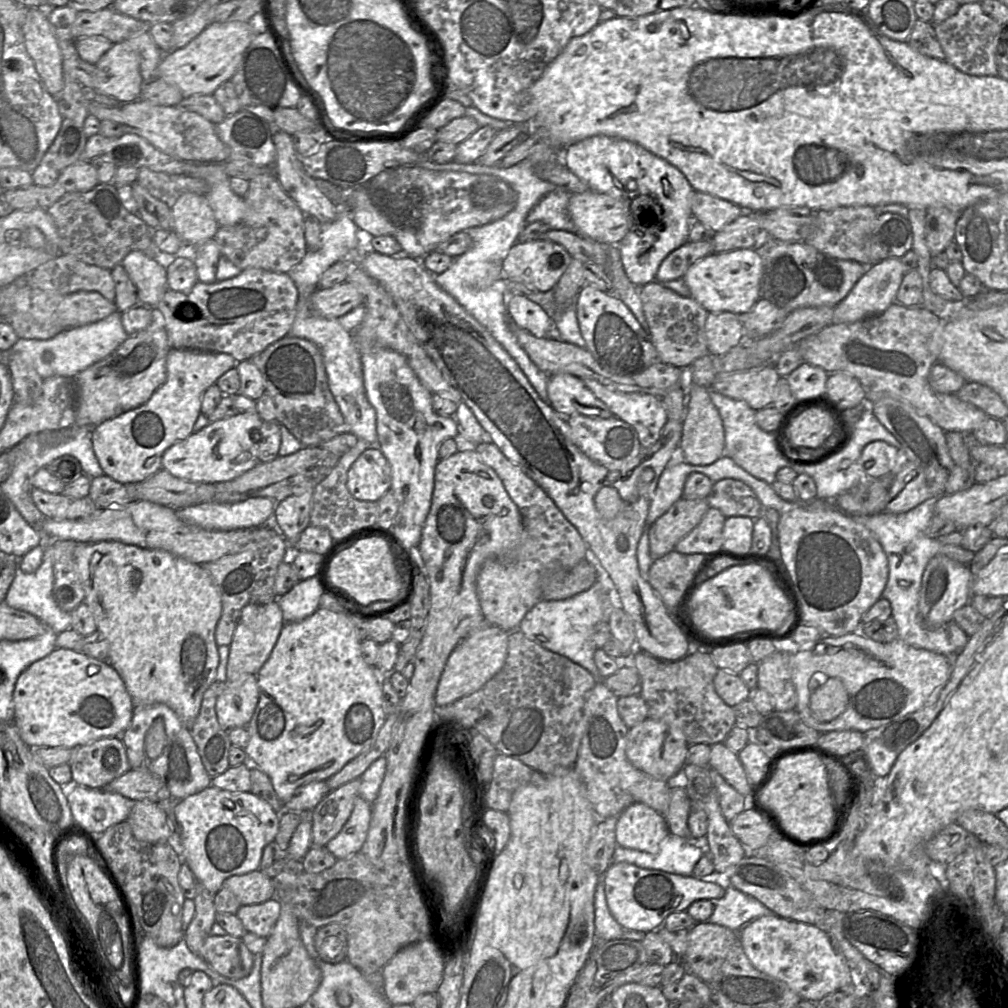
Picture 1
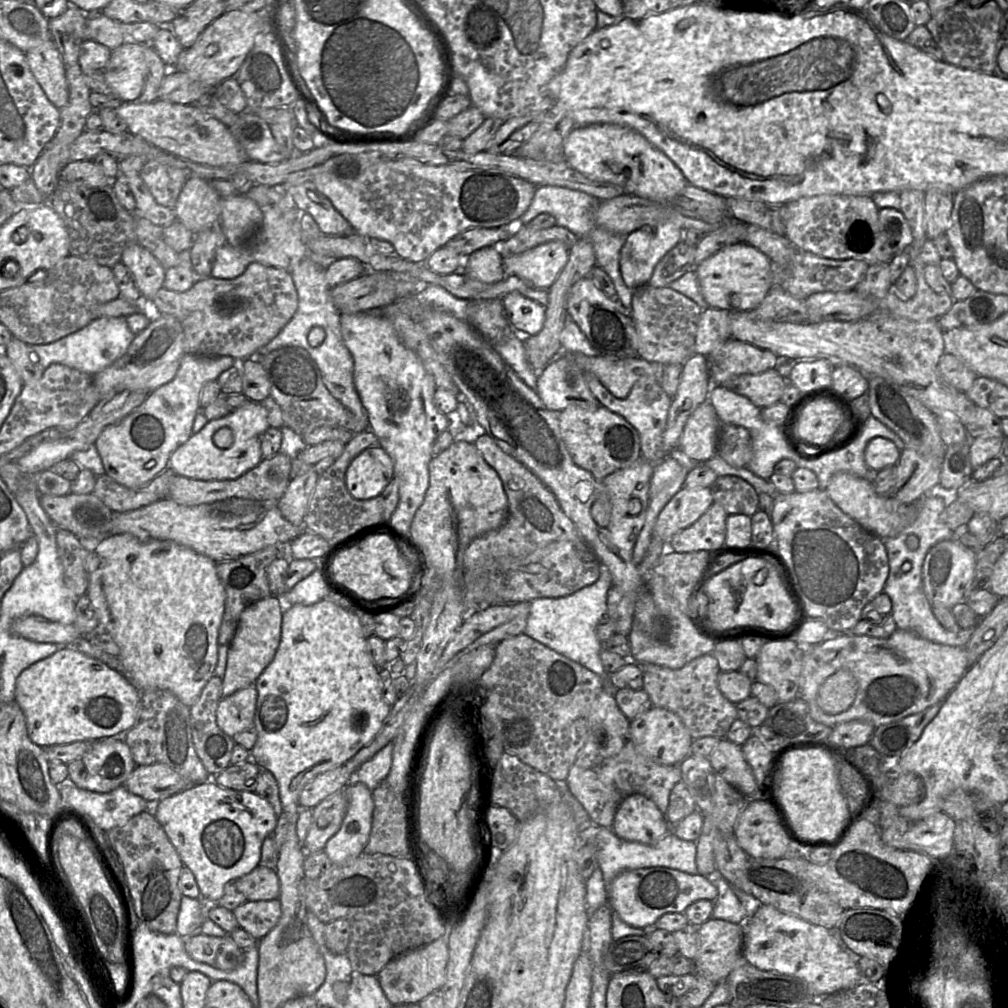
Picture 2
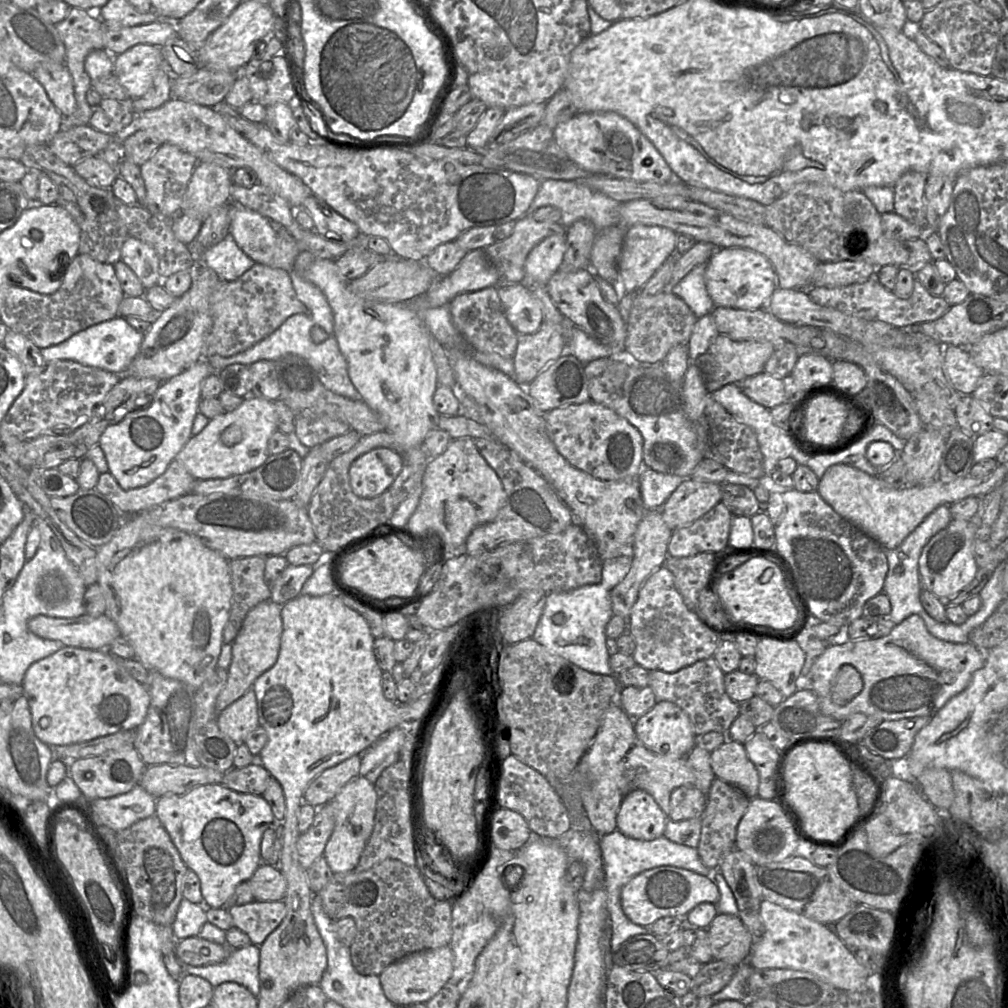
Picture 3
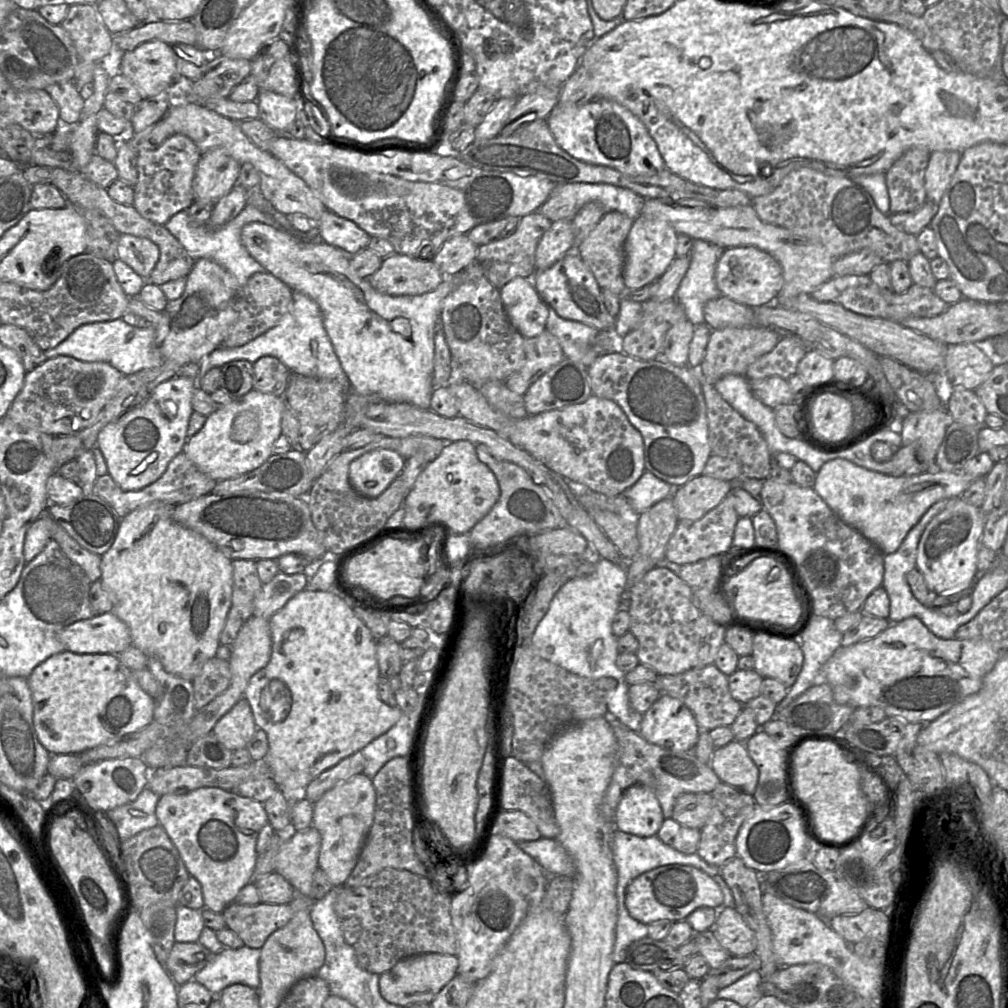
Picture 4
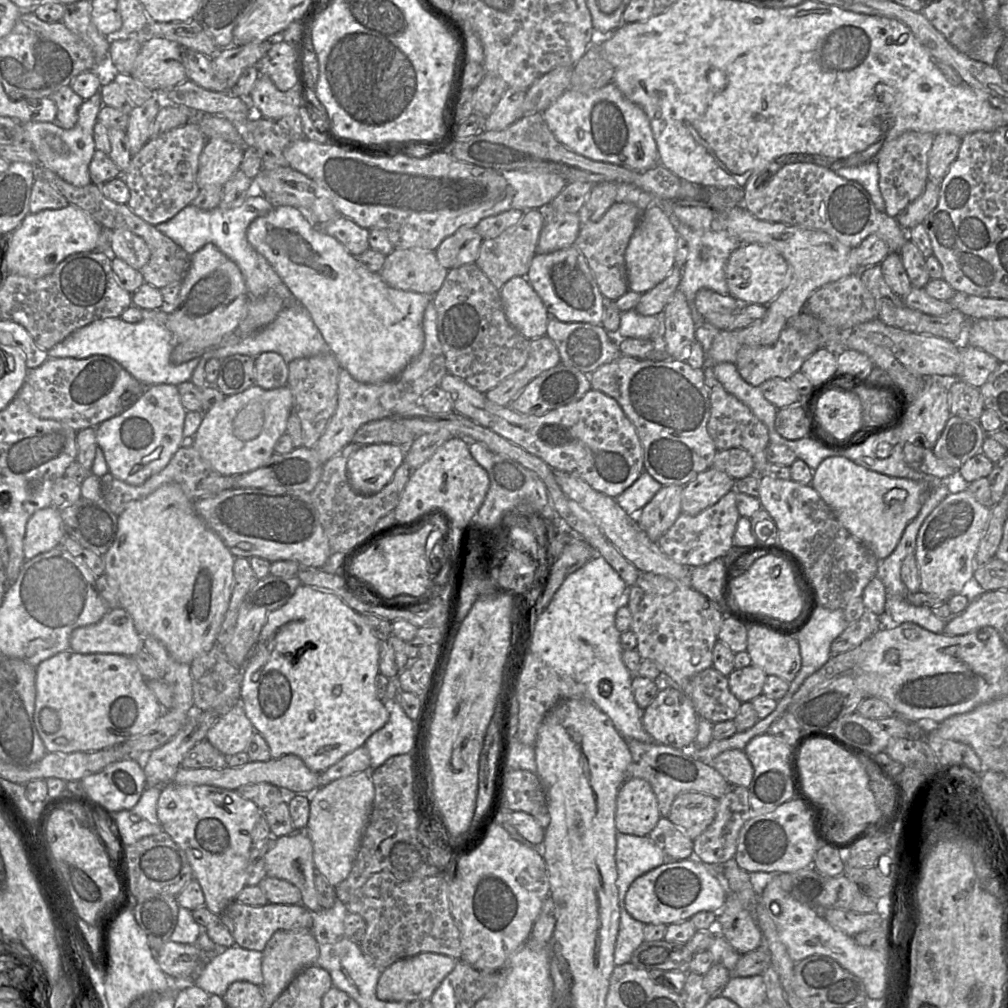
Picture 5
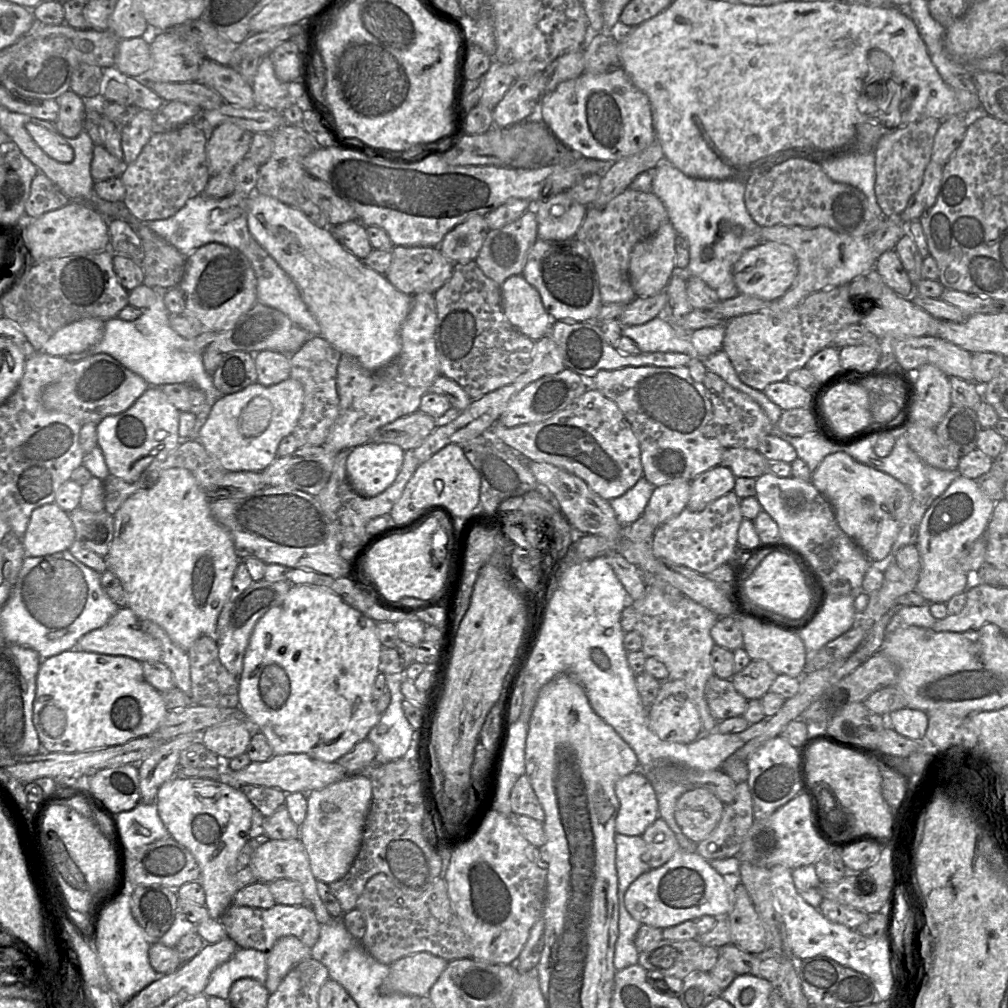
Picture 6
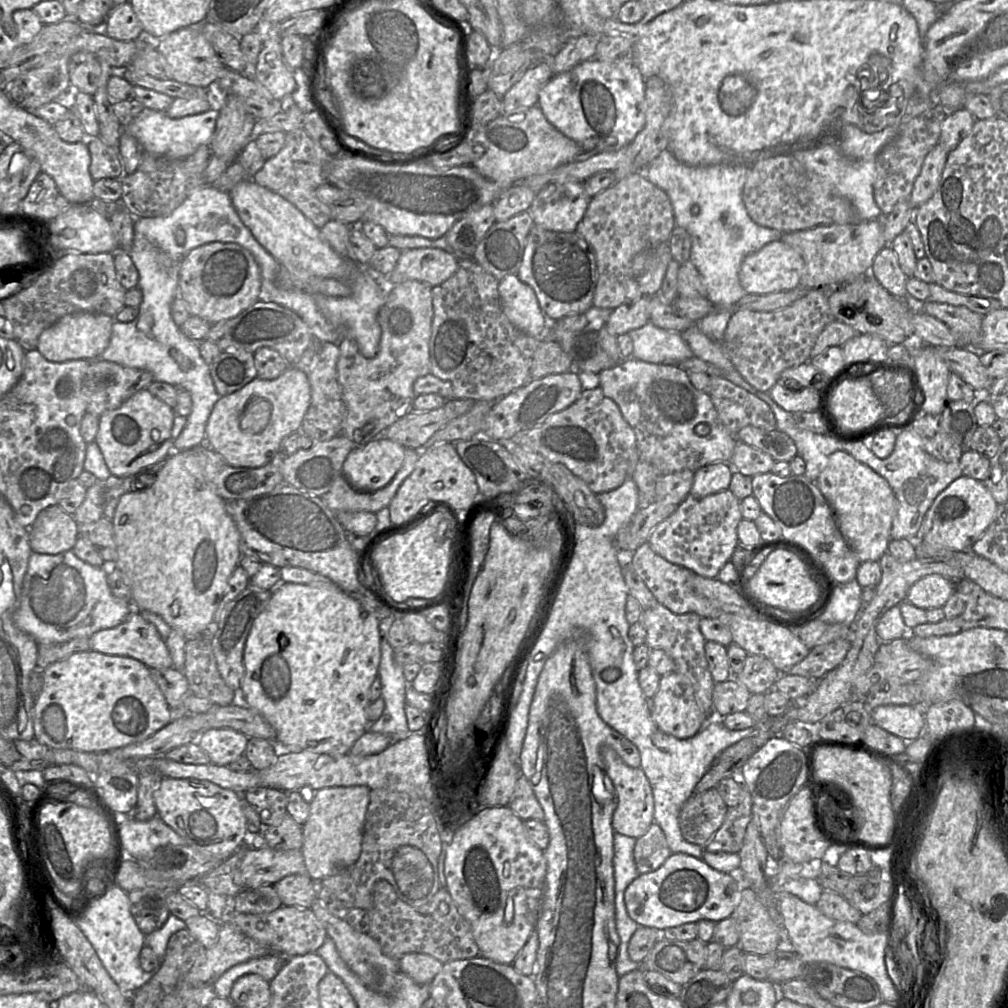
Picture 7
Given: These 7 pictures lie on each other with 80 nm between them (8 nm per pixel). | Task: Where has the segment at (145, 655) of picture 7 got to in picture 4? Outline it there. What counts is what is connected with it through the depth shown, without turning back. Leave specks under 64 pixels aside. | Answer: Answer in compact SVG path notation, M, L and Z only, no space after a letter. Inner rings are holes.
M112 612L76 621L59 633L65 650L78 653L119 654L132 645L129 629Z

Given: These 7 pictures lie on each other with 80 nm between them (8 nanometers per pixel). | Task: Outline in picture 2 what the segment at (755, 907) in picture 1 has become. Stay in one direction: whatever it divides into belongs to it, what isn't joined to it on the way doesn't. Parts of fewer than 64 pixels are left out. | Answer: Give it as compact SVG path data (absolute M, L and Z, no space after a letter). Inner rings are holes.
M725 878L710 882L718 889L718 895L713 901L712 918L744 925L748 920L748 905L743 905Z

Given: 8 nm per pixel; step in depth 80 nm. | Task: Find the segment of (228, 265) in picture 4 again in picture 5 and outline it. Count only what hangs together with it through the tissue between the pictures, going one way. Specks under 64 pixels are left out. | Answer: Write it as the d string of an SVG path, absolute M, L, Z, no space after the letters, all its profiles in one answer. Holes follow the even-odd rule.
M254 192L247 197L244 203L236 208L222 209L216 207L212 210L202 210L193 205L187 205L172 219L158 224L158 231L169 237L181 246L190 256L204 245L214 244L240 269L249 297L258 298L269 291L274 291L285 301L285 306L297 304L288 287L270 263L249 243L246 237L248 226L257 217L264 216L274 208L273 204L264 196Z

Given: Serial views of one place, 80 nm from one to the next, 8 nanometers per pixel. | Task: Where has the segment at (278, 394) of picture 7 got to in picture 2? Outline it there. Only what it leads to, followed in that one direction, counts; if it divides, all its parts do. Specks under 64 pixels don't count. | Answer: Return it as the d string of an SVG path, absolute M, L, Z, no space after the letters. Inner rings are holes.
M248 400L228 415L210 420L198 433L192 434L171 454L168 467L177 475L196 480L236 479L263 460L261 436L269 427L264 406L260 402ZM223 427L230 428L233 433L233 443L229 448L219 448L213 439L215 433Z

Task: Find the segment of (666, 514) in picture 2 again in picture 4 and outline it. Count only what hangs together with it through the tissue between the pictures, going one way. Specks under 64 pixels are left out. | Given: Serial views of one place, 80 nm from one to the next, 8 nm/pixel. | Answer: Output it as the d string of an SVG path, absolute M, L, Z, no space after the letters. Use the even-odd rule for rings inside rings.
M699 475L690 479L684 485L675 488L671 495L678 520L698 520L716 507L730 492L733 485L729 481Z

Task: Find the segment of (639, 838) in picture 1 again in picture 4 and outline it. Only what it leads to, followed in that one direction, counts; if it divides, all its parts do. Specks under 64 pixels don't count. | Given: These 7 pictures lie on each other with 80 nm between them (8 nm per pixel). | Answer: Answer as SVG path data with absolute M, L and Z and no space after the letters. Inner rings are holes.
M645 784L627 788L616 808L614 827L639 837L655 836L665 820L658 799Z

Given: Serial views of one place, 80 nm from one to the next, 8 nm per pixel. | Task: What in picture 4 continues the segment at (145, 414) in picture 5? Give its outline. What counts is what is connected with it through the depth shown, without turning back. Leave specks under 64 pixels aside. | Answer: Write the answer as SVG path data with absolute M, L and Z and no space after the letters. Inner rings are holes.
M174 376L156 386L143 405L107 424L98 434L96 446L106 461L108 474L124 491L139 490L166 471L170 461L187 442L189 419L193 413L192 395L196 378Z

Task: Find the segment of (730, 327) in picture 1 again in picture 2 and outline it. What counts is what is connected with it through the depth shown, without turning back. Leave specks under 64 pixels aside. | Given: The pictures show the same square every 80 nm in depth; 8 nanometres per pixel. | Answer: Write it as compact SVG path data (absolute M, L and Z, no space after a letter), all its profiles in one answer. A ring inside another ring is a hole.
M715 308L702 311L694 344L694 354L707 356L731 338L730 312Z

